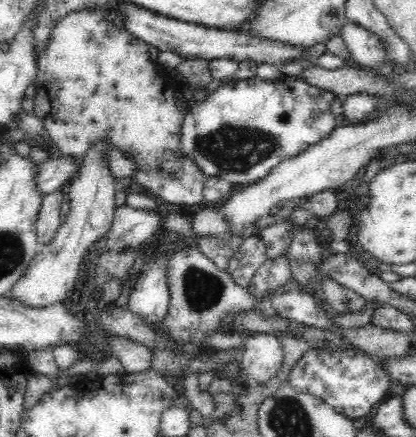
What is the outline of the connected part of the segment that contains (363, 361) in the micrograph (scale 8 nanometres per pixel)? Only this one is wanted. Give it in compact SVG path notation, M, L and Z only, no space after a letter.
M361 350L347 351L308 351L289 371L287 386L302 394L311 394L320 401L339 411L350 419L357 419L369 414L386 395L392 384L386 370L381 367L381 360L367 355Z

